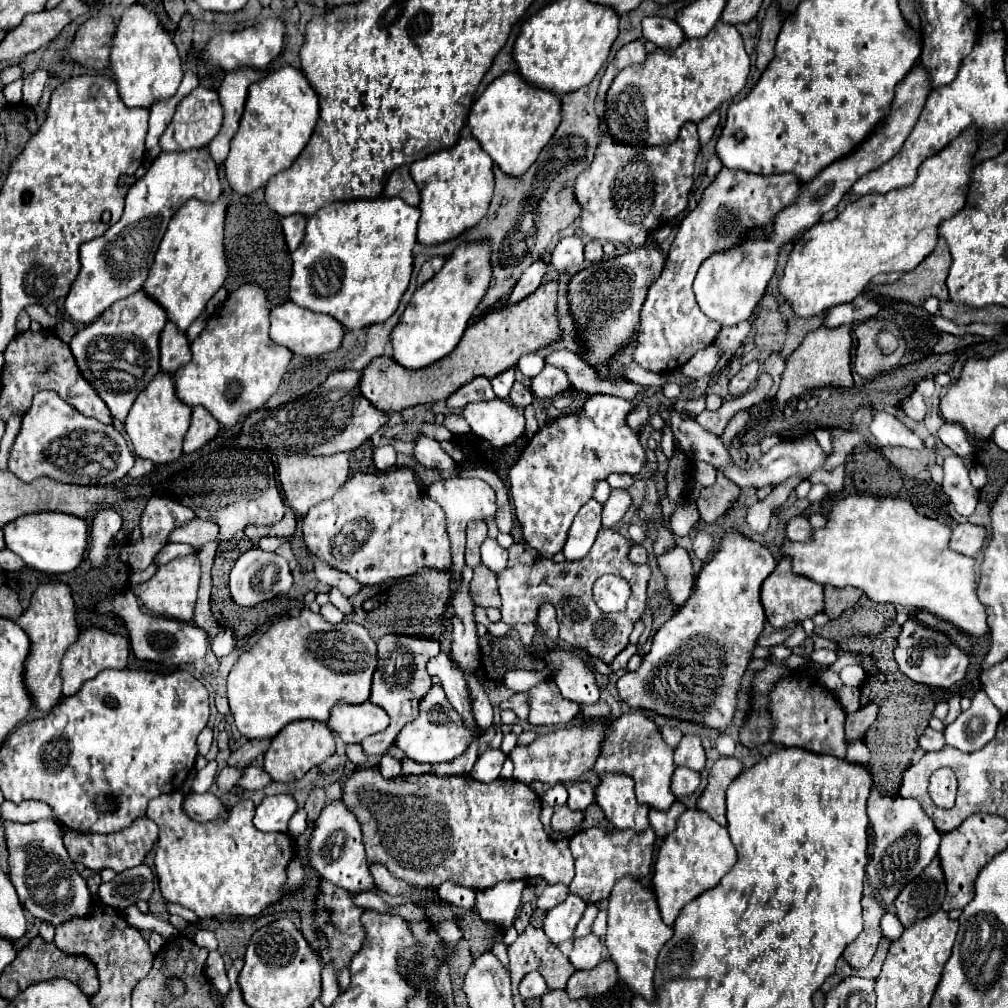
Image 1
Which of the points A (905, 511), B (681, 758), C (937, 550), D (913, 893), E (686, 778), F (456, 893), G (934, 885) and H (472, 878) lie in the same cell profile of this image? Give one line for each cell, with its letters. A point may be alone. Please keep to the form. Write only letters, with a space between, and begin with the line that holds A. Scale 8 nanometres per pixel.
A C
B
D G
E
F
H

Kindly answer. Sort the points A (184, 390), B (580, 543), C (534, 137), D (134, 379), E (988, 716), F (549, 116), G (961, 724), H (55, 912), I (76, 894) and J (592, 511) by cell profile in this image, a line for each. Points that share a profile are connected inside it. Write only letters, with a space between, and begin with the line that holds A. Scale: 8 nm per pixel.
A
B J
C F
D
E G
H I

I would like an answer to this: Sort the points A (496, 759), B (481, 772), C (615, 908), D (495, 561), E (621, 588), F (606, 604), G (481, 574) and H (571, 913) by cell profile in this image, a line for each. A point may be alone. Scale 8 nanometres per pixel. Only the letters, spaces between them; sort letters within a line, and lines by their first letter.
A B
C
D
E F
G
H

